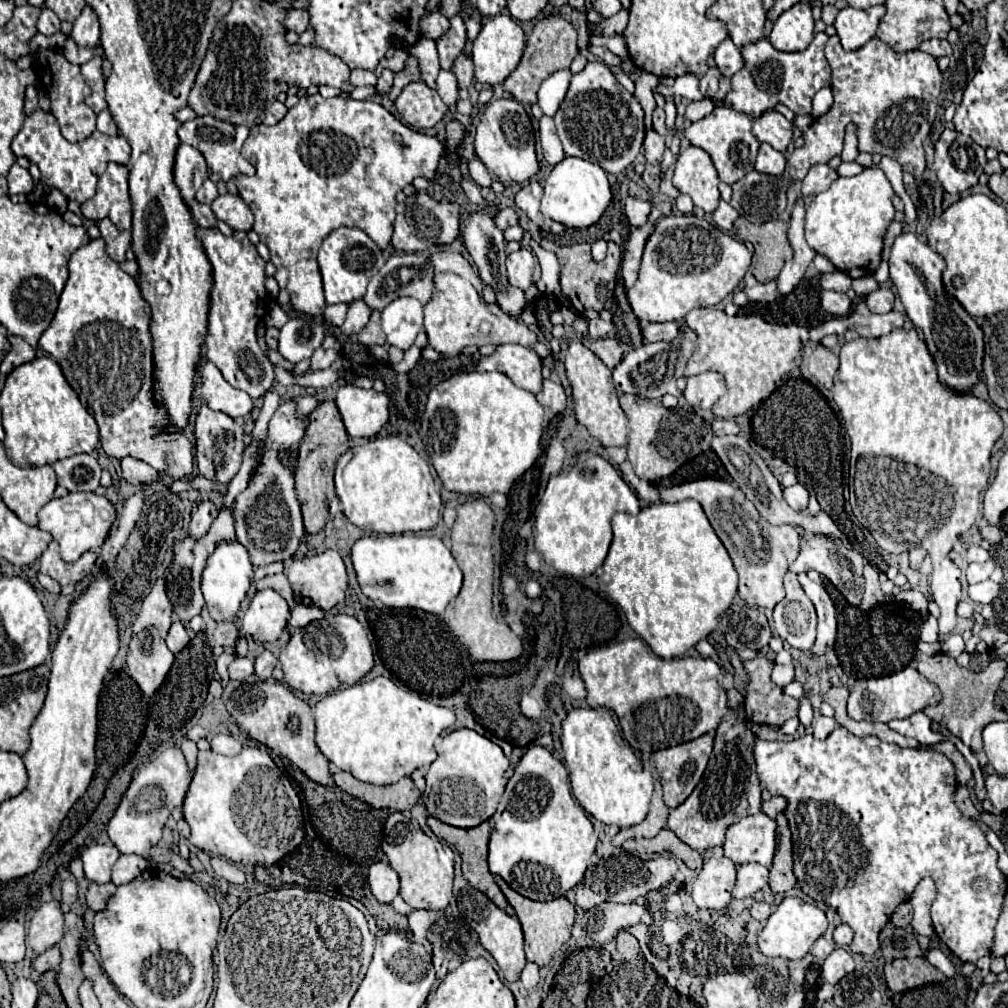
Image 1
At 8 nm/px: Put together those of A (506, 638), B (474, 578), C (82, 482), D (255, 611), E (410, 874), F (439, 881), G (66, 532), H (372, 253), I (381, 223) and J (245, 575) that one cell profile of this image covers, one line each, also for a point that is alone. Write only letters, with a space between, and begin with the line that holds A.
A B
C
D
E F
G
H
I
J

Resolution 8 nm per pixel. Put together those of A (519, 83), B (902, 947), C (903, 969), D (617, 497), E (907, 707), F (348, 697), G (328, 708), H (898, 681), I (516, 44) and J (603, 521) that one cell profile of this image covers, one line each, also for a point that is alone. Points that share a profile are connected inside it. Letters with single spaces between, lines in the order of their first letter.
A
B
C
D J
E H
F G
I

